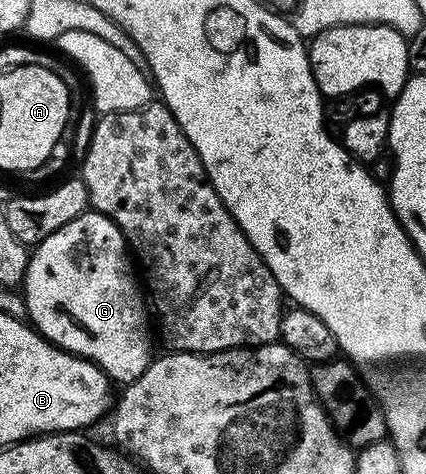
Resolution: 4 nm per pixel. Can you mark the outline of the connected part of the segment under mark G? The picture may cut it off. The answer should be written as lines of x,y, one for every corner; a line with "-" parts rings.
87,211
72,219
72,223
64,223
64,227
52,231
48,239
33,246
26,263
26,277
20,286
27,305
26,316
33,328
58,348
67,349
77,357
100,366
111,382
118,384
119,381
122,387
140,379
152,360
152,325
148,320
148,305
139,286
138,289
134,286
126,253
128,257
128,246
120,227
116,227
116,223
102,213

